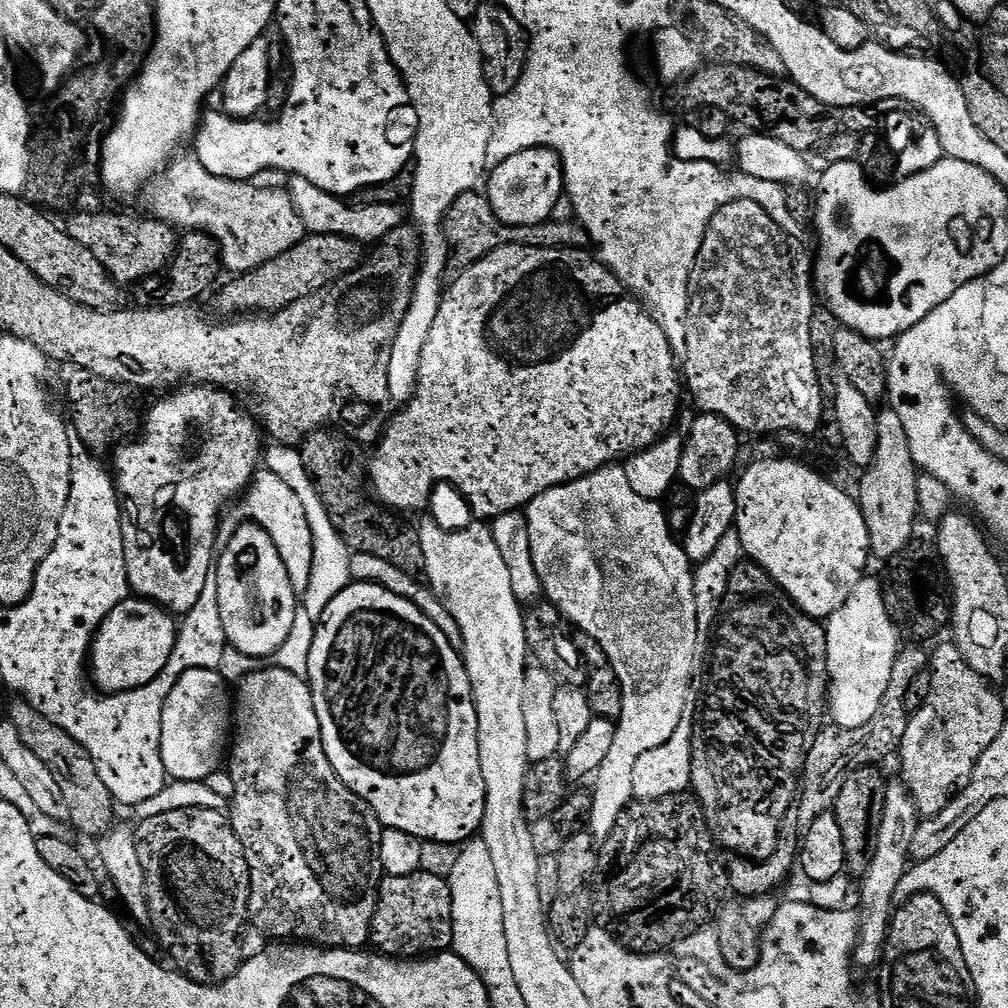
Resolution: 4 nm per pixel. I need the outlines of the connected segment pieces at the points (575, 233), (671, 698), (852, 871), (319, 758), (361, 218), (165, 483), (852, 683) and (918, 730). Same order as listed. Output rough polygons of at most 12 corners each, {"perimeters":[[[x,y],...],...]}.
{"perimeters":[[[462,194],[444,216],[444,237],[474,264],[495,248],[580,250],[586,233],[571,219],[503,224],[487,195]],[[623,466],[526,506],[547,603],[622,690],[590,788],[603,842],[634,762],[681,731],[698,580]],[[854,770],[834,811],[847,875],[862,878],[878,846],[888,780]],[[312,685],[234,692],[255,931],[360,950],[384,867]],[[292,176],[286,191],[312,234],[379,242],[400,204],[349,201]],[[215,386],[121,443],[128,587],[187,613],[261,425]],[[879,579],[827,617],[826,708],[866,726],[893,687],[898,624]],[[955,643],[930,656],[900,772],[921,817],[970,782],[1004,700]]]}

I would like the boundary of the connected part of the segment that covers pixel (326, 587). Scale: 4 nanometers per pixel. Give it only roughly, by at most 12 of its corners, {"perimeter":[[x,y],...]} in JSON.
{"perimeter":[[272,444],[265,469],[294,490],[312,534],[302,605],[318,622],[352,582],[352,550],[333,526],[299,449]]}

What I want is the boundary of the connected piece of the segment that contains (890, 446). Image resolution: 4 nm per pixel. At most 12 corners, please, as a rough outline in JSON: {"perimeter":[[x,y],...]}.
{"perimeter":[[876,418],[860,480],[868,547],[899,557],[914,537],[918,469],[902,418]]}

